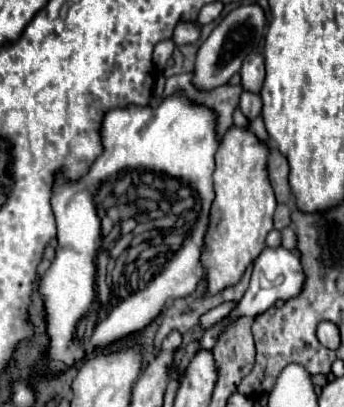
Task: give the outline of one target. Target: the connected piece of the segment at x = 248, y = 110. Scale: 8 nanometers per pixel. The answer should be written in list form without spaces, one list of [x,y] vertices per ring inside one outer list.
[[[243,91],[241,93],[241,101],[239,101],[239,107],[243,111],[243,115],[253,121],[259,113],[261,113],[261,97],[257,93],[251,93],[251,91]]]

